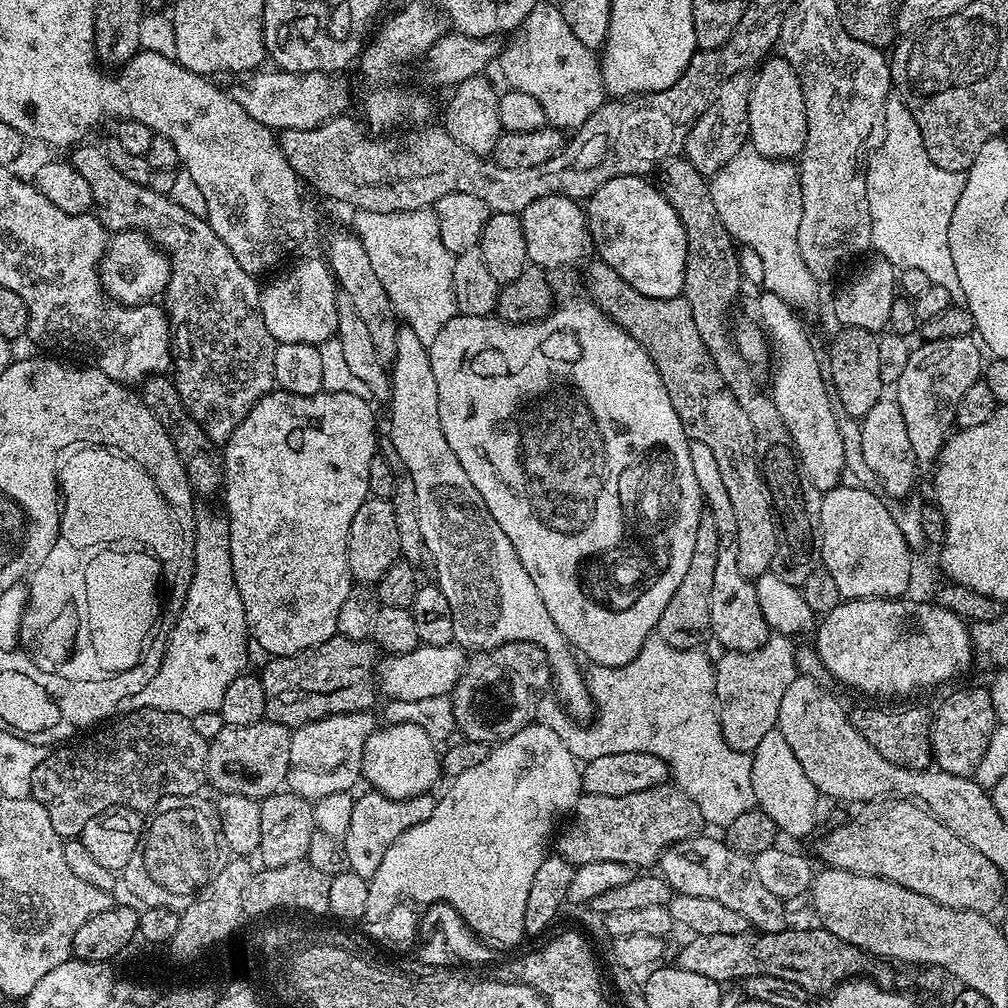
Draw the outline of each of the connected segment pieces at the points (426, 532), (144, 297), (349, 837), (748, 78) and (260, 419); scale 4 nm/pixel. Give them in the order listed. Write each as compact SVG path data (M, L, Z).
M406 326L396 334L390 379L390 439L402 458L403 471L414 482L418 525L429 548L431 563L436 564L435 583L446 594L450 614L454 614L455 643L472 654L489 652L510 642L537 644L548 659L554 688L556 684L554 696L560 707L577 722L591 721L592 696L582 668L580 672L576 665L577 657L558 626L554 626L554 618L550 618L538 586L526 574L518 550L514 550L502 526L494 522L494 514L482 502L482 494L466 478L462 462L454 458L454 450L450 450L438 418L438 386L434 382L434 366L430 366L428 345L418 342L418 336Z
M142 232L115 233L100 259L100 287L113 302L133 305L155 301L167 289L171 273L168 257Z
M375 790L365 791L365 796L357 795L354 808L350 810L350 818L346 826L346 834L342 841L347 871L358 874L364 880L371 880L374 870L382 863L382 857L401 834L406 834L410 826L418 826L434 814L437 797L432 792L423 792L414 798L395 800L386 798Z
M747 71L726 78L726 82L722 82L686 138L682 155L690 162L690 166L694 166L694 170L698 170L706 178L711 178L718 170L722 170L722 166L726 166L726 162L730 162L734 154L743 152L749 143L748 103L752 81L753 77Z
M273 390L242 418L242 422L230 434L230 438L222 448L222 463L224 465L224 482L222 497L228 507L226 519L230 530L230 558L234 570L234 582L238 586L238 594L242 594L242 606L246 610L246 622L251 639L260 648L268 651L269 657L293 656L310 646L318 646L332 636L337 635L338 610L342 610L342 602L346 594L354 586L348 561L348 535L350 522L354 514L358 514L358 506L369 499L368 471L370 462L378 455L378 435L376 436L376 416L372 413L373 405L363 396L335 393L336 404L316 404L316 396L294 396L281 390Z

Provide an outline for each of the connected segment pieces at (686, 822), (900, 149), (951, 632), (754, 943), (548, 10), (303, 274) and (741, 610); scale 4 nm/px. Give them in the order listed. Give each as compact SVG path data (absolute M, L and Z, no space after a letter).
M666 783L650 790L626 794L622 798L581 795L563 828L555 837L554 848L573 866L590 862L637 866L655 865L667 848L697 835L701 831L702 821L696 803L679 788Z
M889 95L886 134L868 157L864 173L875 255L889 260L900 270L922 270L932 284L944 287L953 305L963 305L962 282L958 282L958 270L954 270L948 231L954 206L962 198L966 176L963 172L942 170L942 166L930 162L918 122L914 122L914 114L910 114L899 95Z
M897 598L895 600L844 600L834 610L823 613L818 627L815 629L816 641L814 647L818 658L822 662L825 673L829 677L833 676L840 684L845 684L848 688L857 688L860 692L872 696L877 692L880 696L908 696L911 692L920 692L923 688L936 688L939 684L944 684L947 680L952 680L955 676L960 676L968 667L973 667L974 657L972 655L972 633L969 625L965 621L958 619L950 610L946 610L938 602L923 604L920 600L908 600L909 598Z
M819 926L813 928L785 927L782 932L757 932L749 930L742 934L710 934L709 936L692 936L689 944L680 952L678 966L682 970L690 970L694 974L702 974L702 978L715 980L717 984L727 985L727 980L743 982L752 976L769 976L770 978L786 978L786 982L795 982L806 990L809 997L827 997L836 991L845 980L861 975L864 968L865 953L859 948L842 942L834 934L830 934Z
M538 2L524 19L512 40L498 57L500 72L509 89L530 94L542 106L545 121L557 130L575 130L606 102L606 90L600 79L597 57L593 49L582 46L574 38L574 30L566 26L555 3Z
M319 257L302 258L261 289L260 312L267 330L277 343L306 343L318 346L336 333L337 295L338 289L327 263Z
M702 442L689 443L690 463L694 466L694 478L698 478L698 490L707 515L714 518L718 526L718 563L714 570L714 586L710 590L711 635L729 652L749 652L758 650L767 642L770 629L762 616L755 594L755 583L748 580L738 570L738 525L734 519L734 505L730 502L722 473L718 471L714 454Z

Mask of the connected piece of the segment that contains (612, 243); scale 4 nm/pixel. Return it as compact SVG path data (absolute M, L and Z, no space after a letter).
M623 176L602 182L598 190L586 201L588 235L595 255L614 274L626 278L638 294L650 294L650 298L674 298L684 290L684 271L686 270L686 230L670 202L660 193L651 179L642 176Z

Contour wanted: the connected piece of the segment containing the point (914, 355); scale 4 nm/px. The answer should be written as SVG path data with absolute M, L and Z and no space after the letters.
M972 336L938 338L926 340L917 345L912 348L910 359L906 361L906 366L902 369L902 378L898 378L894 386L894 392L896 392L894 399L902 410L902 418L906 418L906 435L910 438L910 446L914 446L917 461L921 465L931 465L936 455L942 450L944 441L953 431L958 402L962 402L962 394L966 394L966 390L970 390L970 386L974 386L974 382L981 379L980 352L982 353L982 348Z

